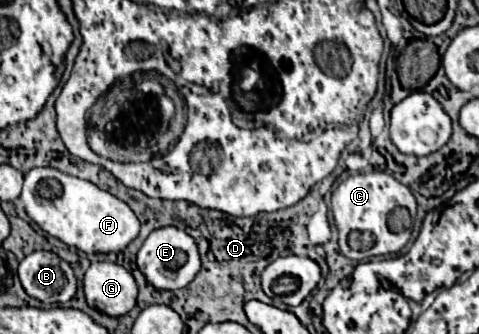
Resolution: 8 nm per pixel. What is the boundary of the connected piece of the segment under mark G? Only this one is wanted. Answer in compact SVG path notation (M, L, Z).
M92 262L82 284L86 302L108 316L124 316L136 306L136 280L124 266L116 262Z

